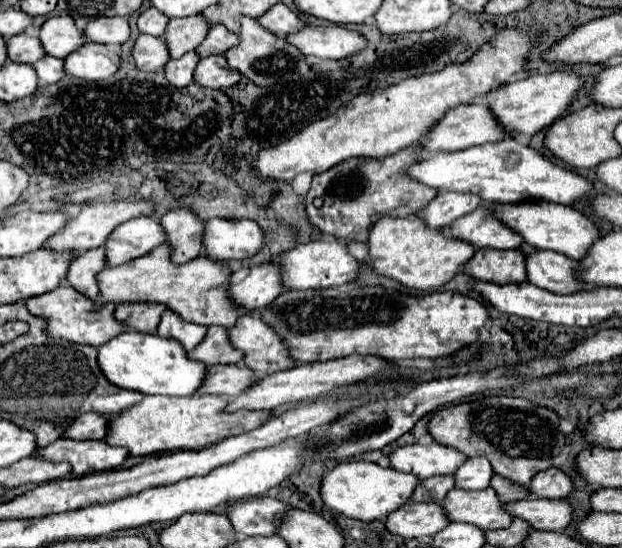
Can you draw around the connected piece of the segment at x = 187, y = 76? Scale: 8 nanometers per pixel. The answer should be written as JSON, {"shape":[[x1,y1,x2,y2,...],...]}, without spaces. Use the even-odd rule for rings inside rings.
{"shape":[[195,51,185,53,179,59,169,59,165,65,165,77,175,87,187,87,193,81,193,69,199,61,199,55]]}

